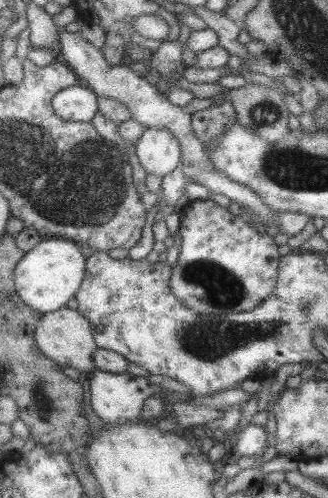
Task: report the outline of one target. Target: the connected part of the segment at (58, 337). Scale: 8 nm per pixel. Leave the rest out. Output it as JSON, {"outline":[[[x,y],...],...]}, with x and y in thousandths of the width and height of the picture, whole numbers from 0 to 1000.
{"outline":[[[192,616],[159,629],[134,629],[107,659],[107,687],[134,715],[192,739],[213,735],[256,747],[293,743],[284,715],[302,697],[284,679],[280,657],[268,643],[232,622]]]}

